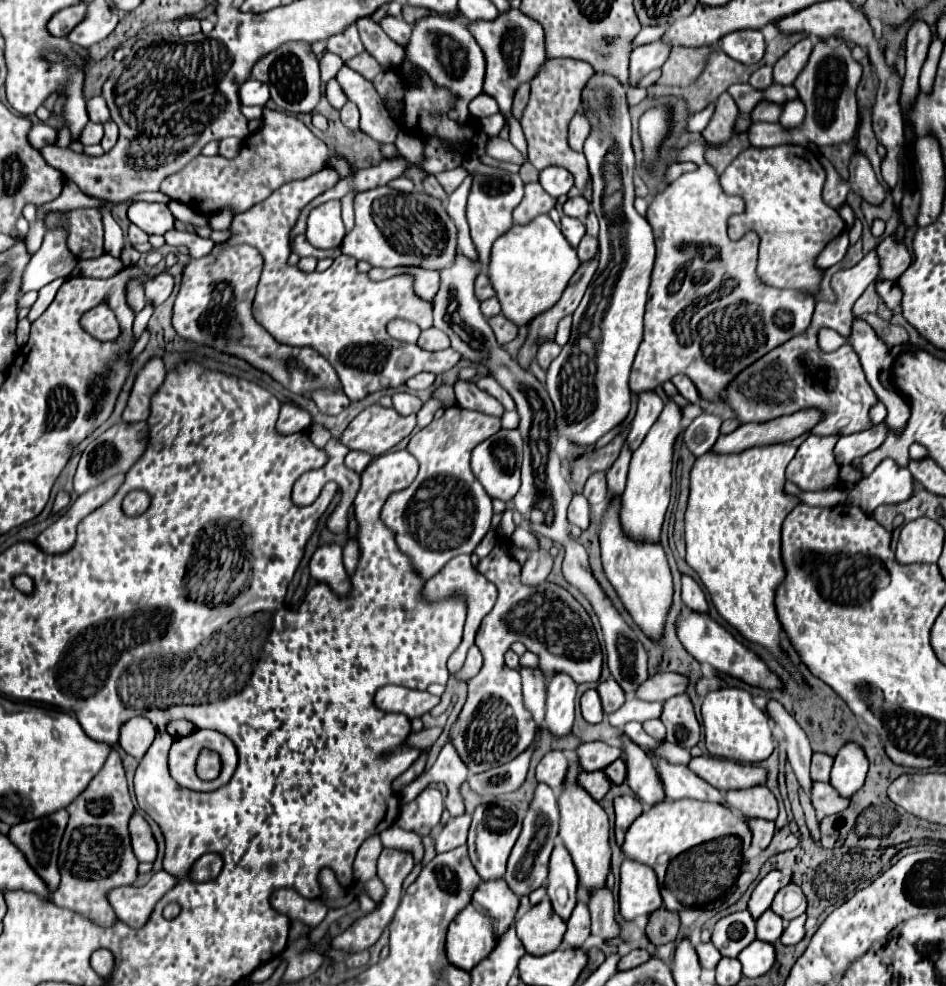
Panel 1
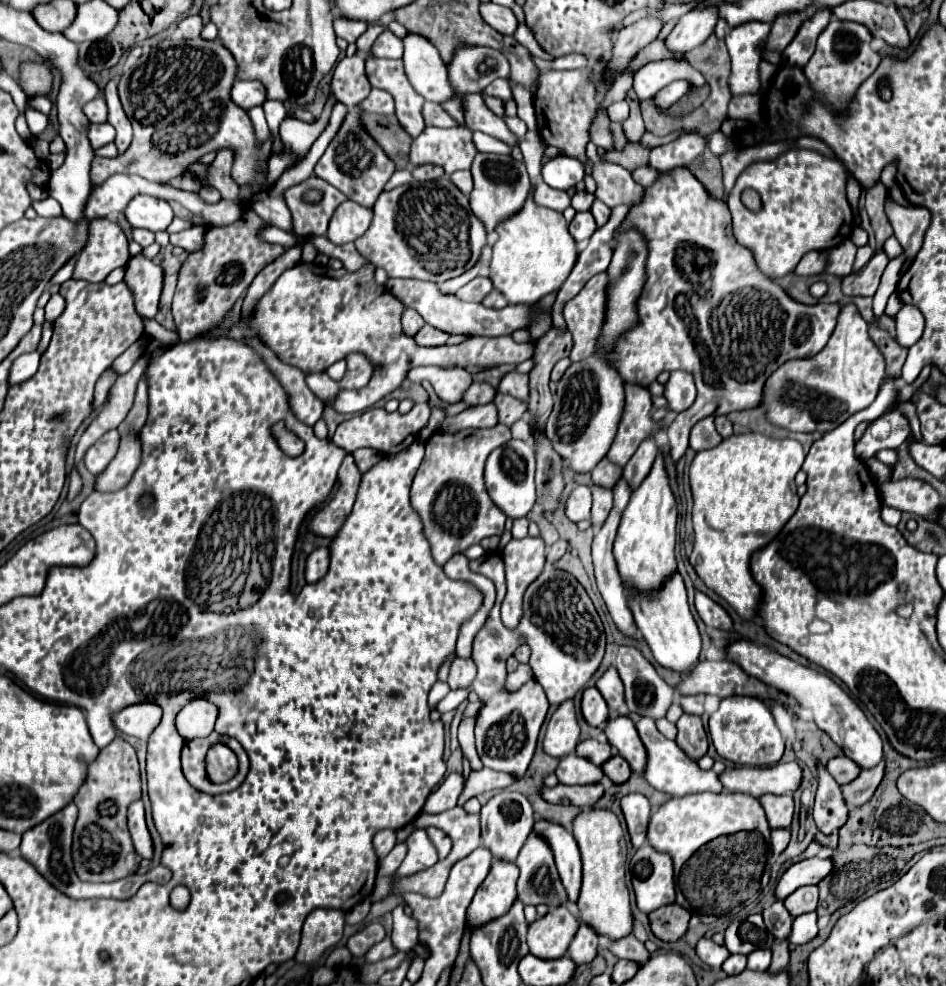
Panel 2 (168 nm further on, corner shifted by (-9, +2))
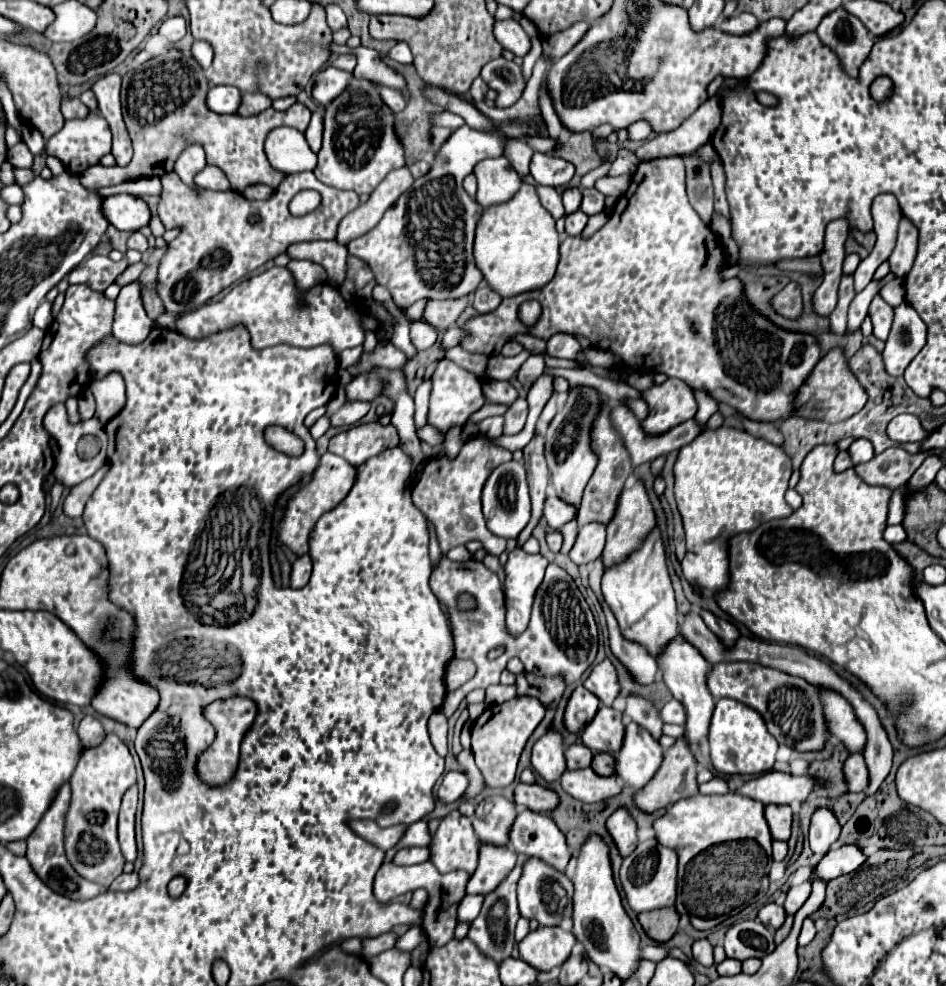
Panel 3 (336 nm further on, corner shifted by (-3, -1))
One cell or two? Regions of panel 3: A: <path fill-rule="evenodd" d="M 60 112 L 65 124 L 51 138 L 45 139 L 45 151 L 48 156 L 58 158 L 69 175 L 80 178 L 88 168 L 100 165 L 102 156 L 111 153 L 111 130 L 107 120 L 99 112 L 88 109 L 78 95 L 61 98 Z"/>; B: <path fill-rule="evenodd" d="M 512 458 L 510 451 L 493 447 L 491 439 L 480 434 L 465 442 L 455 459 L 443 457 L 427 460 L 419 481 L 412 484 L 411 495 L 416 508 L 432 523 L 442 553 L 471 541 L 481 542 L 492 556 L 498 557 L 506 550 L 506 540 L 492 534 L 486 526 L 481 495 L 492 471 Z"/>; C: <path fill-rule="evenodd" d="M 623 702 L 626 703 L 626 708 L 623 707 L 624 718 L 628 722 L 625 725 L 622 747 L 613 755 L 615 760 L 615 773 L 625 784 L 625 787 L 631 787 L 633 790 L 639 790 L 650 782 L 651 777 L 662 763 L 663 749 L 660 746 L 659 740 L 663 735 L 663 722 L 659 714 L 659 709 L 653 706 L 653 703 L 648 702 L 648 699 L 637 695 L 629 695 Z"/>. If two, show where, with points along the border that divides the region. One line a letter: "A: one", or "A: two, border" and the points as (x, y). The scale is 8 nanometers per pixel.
A: two, border (92, 110), (84, 117), (65, 120)
B: one
C: two, border (628, 722), (634, 721), (639, 724), (658, 741)

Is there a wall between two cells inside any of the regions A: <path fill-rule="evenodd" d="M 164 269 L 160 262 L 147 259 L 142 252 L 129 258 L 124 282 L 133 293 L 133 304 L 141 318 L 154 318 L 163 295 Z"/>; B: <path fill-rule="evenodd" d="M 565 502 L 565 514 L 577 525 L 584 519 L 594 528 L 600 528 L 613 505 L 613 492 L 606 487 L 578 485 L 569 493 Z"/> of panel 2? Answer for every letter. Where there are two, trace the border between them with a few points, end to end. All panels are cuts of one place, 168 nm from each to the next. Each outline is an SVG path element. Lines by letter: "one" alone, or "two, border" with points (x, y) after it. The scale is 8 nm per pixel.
A: one
B: two, border (591, 487), (592, 504), (588, 521)

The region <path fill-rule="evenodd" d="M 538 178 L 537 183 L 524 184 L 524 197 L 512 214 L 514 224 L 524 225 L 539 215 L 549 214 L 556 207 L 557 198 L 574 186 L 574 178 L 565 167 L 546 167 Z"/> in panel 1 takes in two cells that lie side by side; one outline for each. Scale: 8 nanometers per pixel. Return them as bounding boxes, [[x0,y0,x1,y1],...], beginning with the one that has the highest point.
[[538,166,574,197],[513,182,557,224]]

